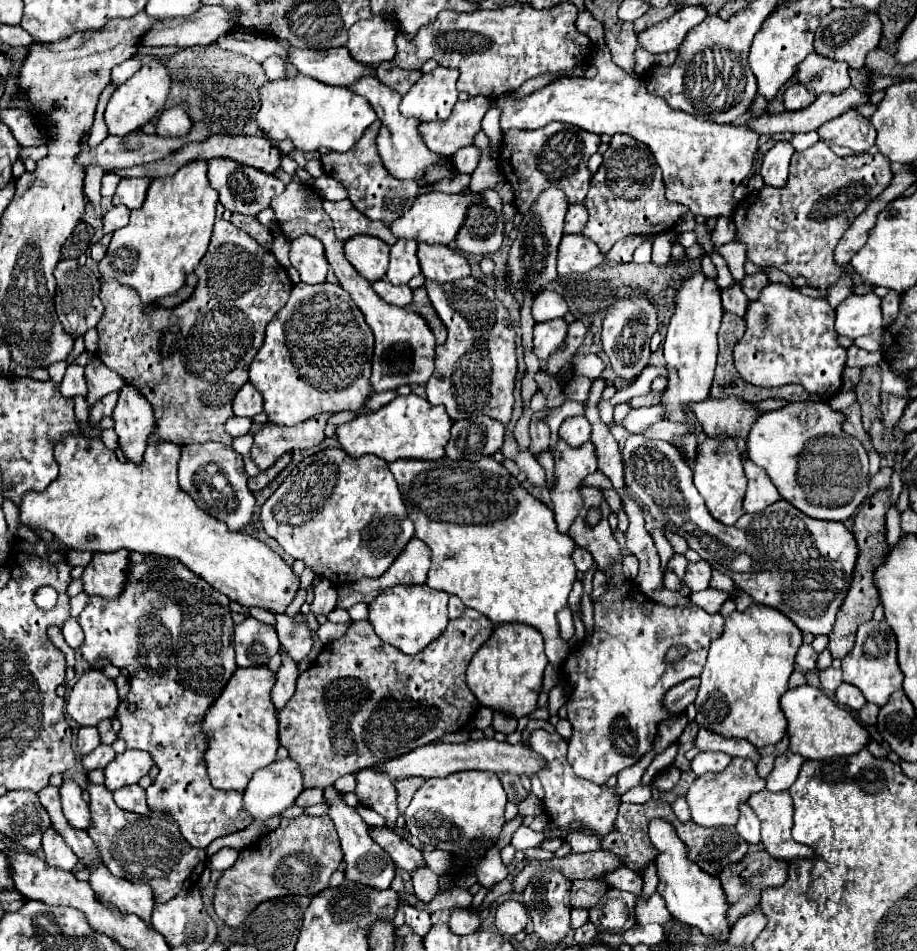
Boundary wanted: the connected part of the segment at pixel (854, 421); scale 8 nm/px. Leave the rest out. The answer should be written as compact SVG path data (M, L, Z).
M854 404L852 408L842 410L842 412L846 414L844 430L846 430L850 436L858 438L866 448L874 448L874 446L872 446L872 438L868 436L868 432L862 428L862 422L860 422L860 406L858 406L858 404Z

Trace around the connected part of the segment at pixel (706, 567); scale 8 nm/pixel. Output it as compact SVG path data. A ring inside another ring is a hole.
M700 560L700 562L688 562L684 580L686 580L686 584L690 586L692 592L698 592L698 590L706 590L708 588L710 576L712 576L710 564L706 560Z

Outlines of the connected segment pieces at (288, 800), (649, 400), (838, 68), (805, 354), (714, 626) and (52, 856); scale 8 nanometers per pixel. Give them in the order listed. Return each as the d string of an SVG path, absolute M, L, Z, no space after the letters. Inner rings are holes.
M290 758L276 760L266 768L260 768L258 772L254 772L252 780L244 790L244 810L250 814L254 822L266 822L272 816L284 814L286 808L294 804L300 792L302 792L302 774L298 770L298 764L294 764L294 760Z
M646 394L646 396L638 396L638 398L630 398L628 400L628 404L630 404L630 408L634 408L634 406L654 406L654 404L658 404L660 402L660 398L662 398L662 394Z
M810 52L802 64L798 64L796 78L802 86L810 88L810 92L818 94L838 94L846 88L850 88L850 76L848 76L848 64L846 62L834 62L830 58L824 58L816 52Z
M768 284L760 292L760 298L750 302L744 320L746 320L746 334L734 348L734 366L746 382L752 382L756 386L800 384L806 388L806 392L816 394L824 400L834 398L842 390L846 348L842 348L836 342L834 308L826 300L804 296L784 284Z
M628 580L618 588L606 586L604 594L594 600L594 622L592 634L562 664L562 676L572 700L576 700L566 702L568 720L574 728L568 762L576 776L604 784L650 750L658 722L672 718L662 706L662 696L672 686L700 676L710 642L722 636L724 618L708 614L696 604L686 608L658 606ZM678 646L686 646L688 652L682 660L670 664L666 652Z
M48 828L42 838L42 850L46 854L46 862L50 866L62 868L62 870L72 870L72 866L78 862L78 856L66 846L62 836L54 828Z

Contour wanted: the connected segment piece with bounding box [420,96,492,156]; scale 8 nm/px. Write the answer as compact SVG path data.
M472 96L454 106L454 112L444 122L422 122L420 134L426 146L442 156L452 156L464 146L470 146L476 134L482 130L480 122L492 108L492 100L486 96Z

